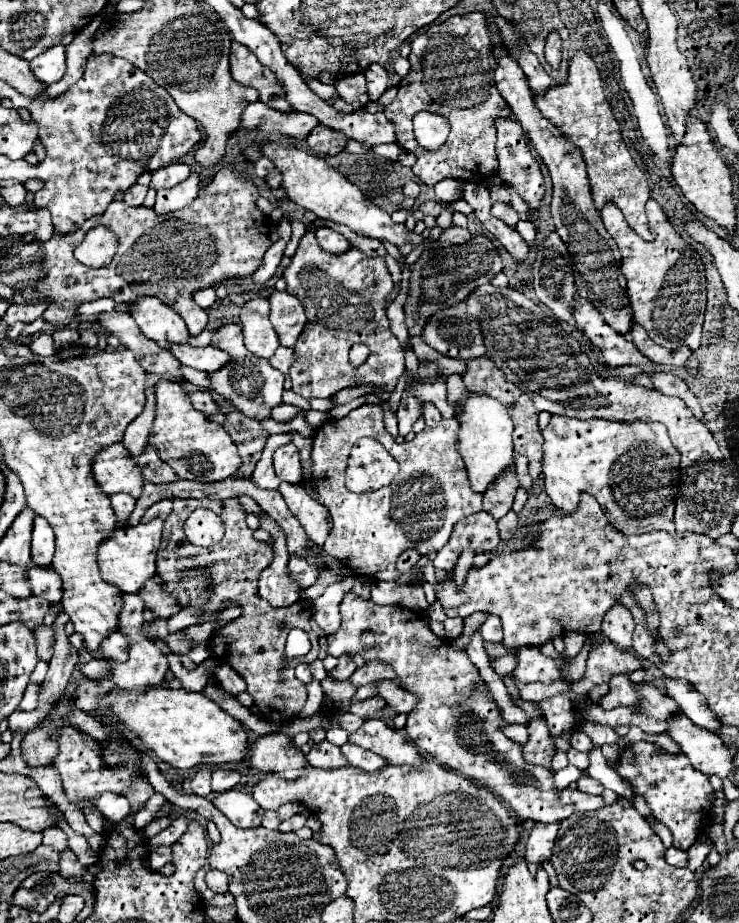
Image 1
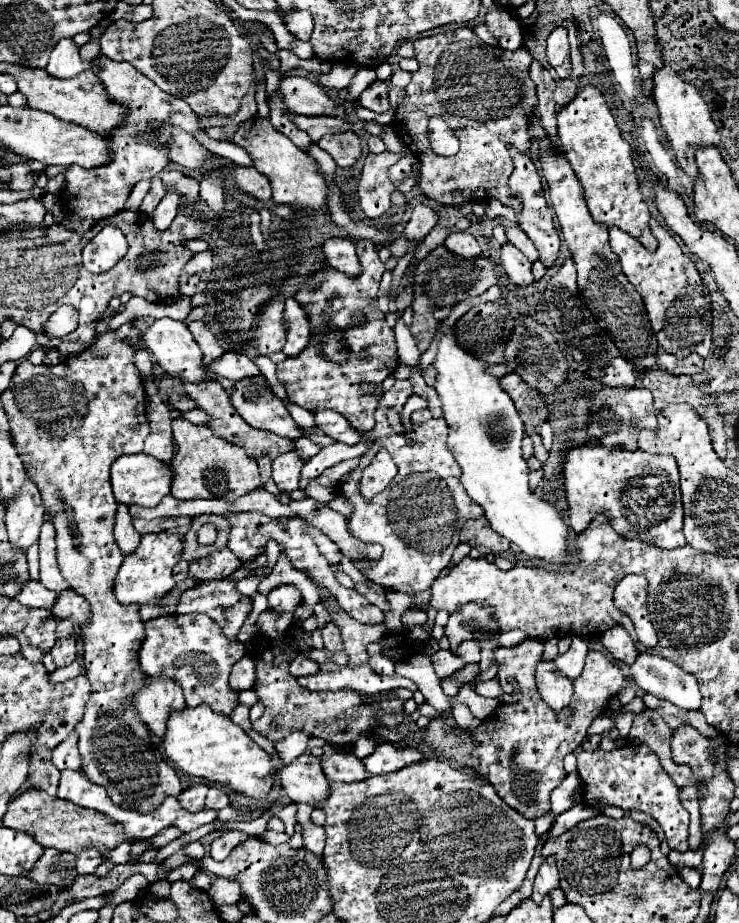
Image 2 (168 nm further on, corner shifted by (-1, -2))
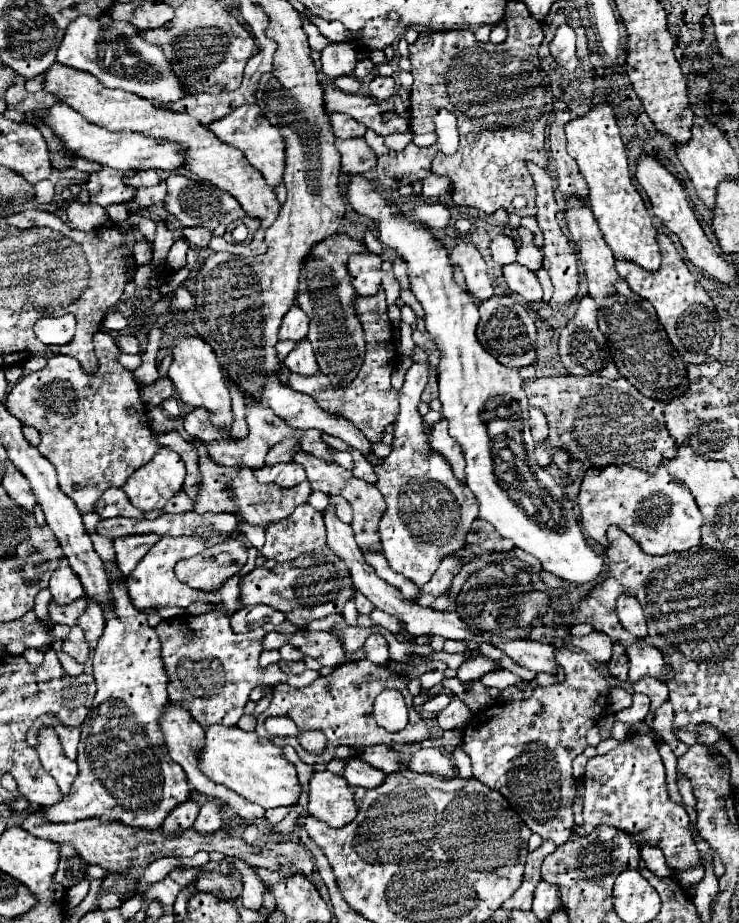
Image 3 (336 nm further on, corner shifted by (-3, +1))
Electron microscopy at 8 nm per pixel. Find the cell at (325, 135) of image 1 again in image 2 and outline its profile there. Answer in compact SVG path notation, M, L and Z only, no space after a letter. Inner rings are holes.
M343 132L343 134L327 134L319 142L319 148L331 154L331 158L337 162L341 168L353 166L361 158L361 140L353 132Z

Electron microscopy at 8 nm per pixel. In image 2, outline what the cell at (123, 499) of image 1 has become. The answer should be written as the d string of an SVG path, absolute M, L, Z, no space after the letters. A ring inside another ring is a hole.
M119 506L117 510L117 518L115 518L115 542L119 544L119 550L123 552L123 556L135 552L135 548L139 546L141 534L131 526L131 516L127 506Z

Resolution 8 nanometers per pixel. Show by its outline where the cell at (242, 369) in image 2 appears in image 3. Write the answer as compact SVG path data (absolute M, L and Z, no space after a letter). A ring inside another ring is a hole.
M275 373L265 375L263 401L265 401L277 415L285 417L285 421L289 421L289 425L295 425L297 429L315 427L315 429L319 429L319 431L323 431L323 433L329 433L329 435L333 435L333 437L339 437L339 439L343 439L345 443L349 443L353 449L361 451L361 453L375 465L377 457L371 455L371 443L367 441L367 437L365 437L349 419L339 417L339 415L329 415L325 409L319 409L319 405L317 405L309 395L303 395L303 393L299 393L299 391L289 389L289 387L279 379L279 375L275 375Z

